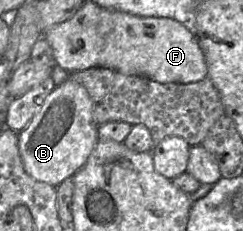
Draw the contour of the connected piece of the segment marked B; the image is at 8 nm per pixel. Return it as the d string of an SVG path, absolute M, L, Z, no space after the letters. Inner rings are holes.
M67 79L56 86L28 125L18 133L18 148L26 173L55 187L76 174L99 141L98 124L92 110L92 100L81 84Z

